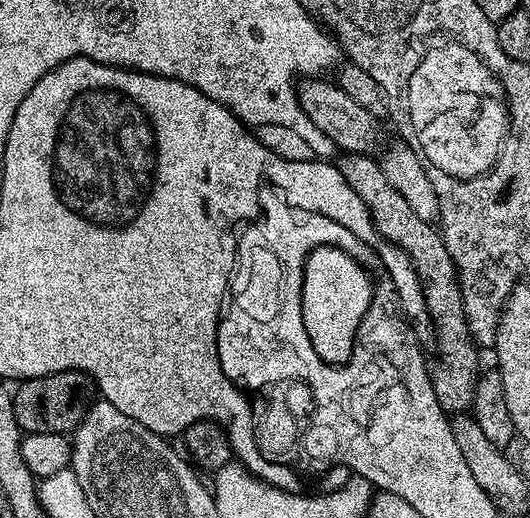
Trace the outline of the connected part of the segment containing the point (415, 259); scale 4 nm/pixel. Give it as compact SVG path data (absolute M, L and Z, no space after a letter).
M347 153L342 158L337 163L339 172L343 174L345 181L349 181L349 186L355 190L357 197L365 201L365 209L369 209L369 217L372 218L378 238L387 240L406 253L419 278L423 300L427 306L427 317L434 331L433 346L439 350L439 367L443 370L431 371L431 384L437 393L441 409L451 417L470 412L481 371L481 351L471 339L461 301L459 276L453 259L449 257L449 249L445 249L442 234L432 224L421 221L417 213L413 213L411 206L405 202L405 197L401 197L401 193L397 193L393 185L389 185L385 173L372 156Z

